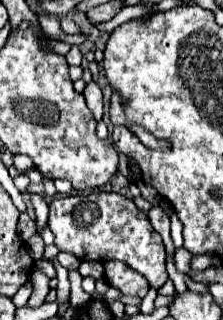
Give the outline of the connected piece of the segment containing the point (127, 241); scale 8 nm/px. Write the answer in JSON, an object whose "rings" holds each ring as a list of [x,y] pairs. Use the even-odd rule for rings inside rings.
{"rings":[[[75,193],[49,203],[49,229],[55,235],[59,251],[69,251],[81,261],[117,259],[147,277],[149,285],[159,289],[167,281],[165,247],[153,231],[147,215],[135,203],[119,193]]]}

